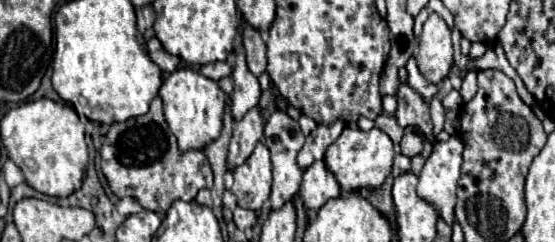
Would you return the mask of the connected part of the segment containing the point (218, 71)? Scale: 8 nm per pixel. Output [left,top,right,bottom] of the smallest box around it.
[200,62,232,82]

